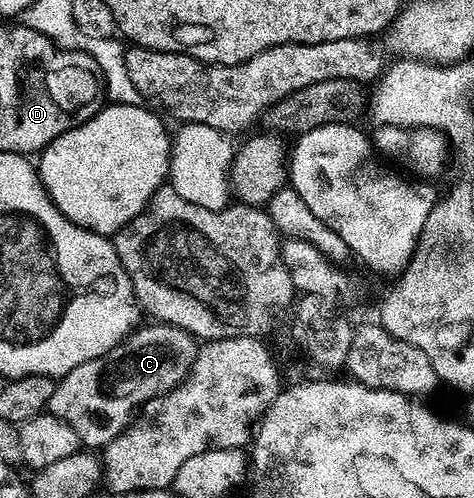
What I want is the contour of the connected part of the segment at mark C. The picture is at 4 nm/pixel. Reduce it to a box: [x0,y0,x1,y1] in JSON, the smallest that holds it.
[48,323,199,450]

